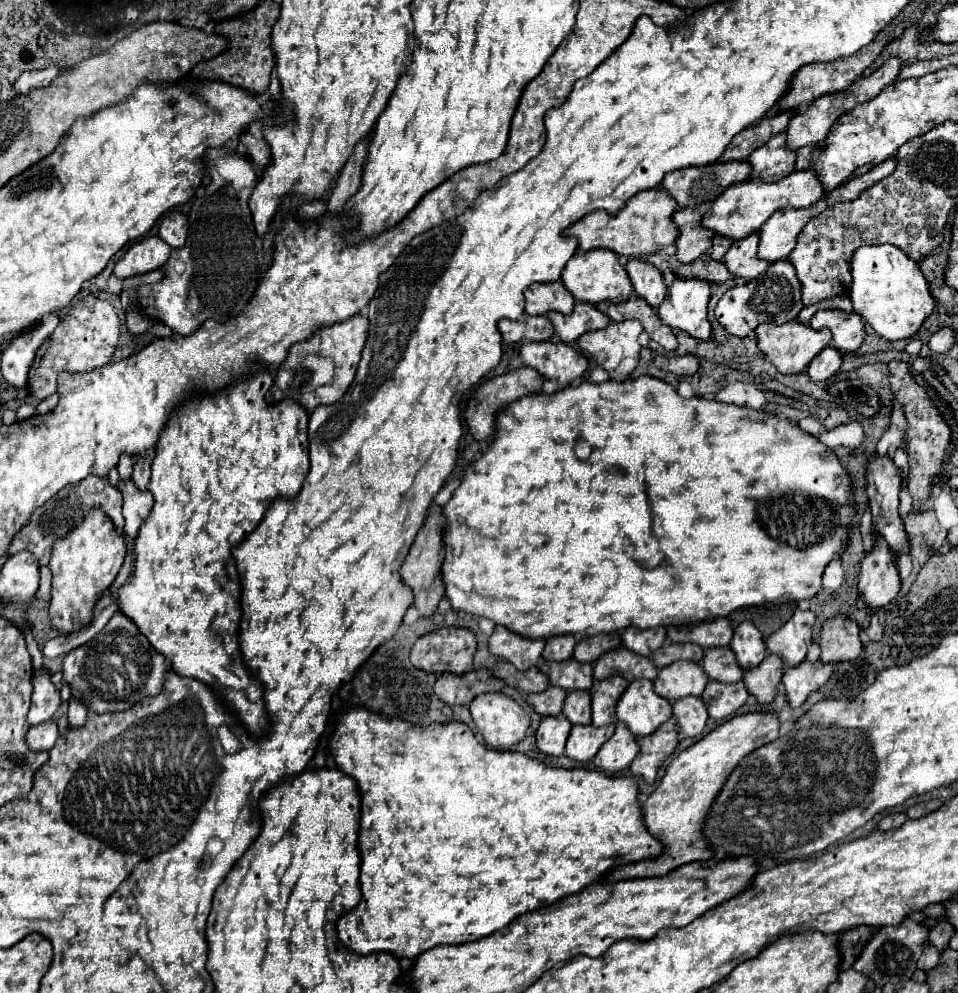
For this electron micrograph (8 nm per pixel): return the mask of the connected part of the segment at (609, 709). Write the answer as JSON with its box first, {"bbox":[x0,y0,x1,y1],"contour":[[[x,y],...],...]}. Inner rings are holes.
{"bbox":[591,675,627,725],"contour":[[[613,675],[609,679],[603,679],[597,683],[591,695],[591,705],[593,705],[593,725],[609,725],[617,723],[615,717],[615,703],[619,701],[621,693],[627,689],[627,681],[619,675]]]}

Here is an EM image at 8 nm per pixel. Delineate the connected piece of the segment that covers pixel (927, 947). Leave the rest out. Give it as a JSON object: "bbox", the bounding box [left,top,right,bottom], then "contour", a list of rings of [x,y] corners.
{"bbox":[917,943,939,971],"contour":[[[925,943],[925,945],[923,945],[923,955],[919,957],[917,967],[923,969],[923,971],[927,971],[927,969],[935,967],[937,961],[939,961],[939,951],[935,951],[935,947],[933,947],[931,943]]]}

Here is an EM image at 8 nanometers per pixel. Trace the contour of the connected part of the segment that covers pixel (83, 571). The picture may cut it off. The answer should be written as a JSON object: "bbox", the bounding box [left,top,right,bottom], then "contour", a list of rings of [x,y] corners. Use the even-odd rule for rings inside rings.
{"bbox":[49,511,125,633],"contour":[[[91,511],[87,519],[67,537],[55,543],[49,567],[53,571],[53,591],[49,605],[51,625],[63,633],[75,633],[93,621],[93,609],[103,591],[117,577],[125,557],[125,541],[115,531],[103,511]]]}

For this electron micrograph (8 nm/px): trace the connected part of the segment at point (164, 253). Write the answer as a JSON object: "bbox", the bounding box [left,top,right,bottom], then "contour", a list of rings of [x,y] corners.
{"bbox":[113,237,171,279],"contour":[[[147,237],[143,241],[133,243],[125,251],[125,255],[115,263],[113,273],[119,279],[143,275],[147,271],[163,267],[165,261],[169,259],[169,253],[171,253],[171,247],[167,247],[167,243],[163,243],[163,239]]]}

